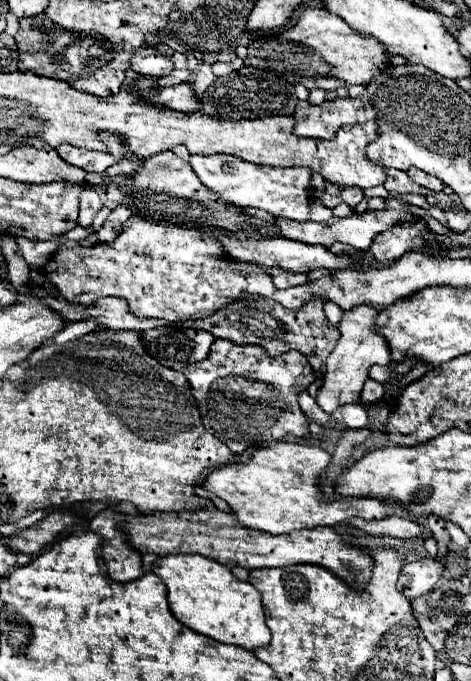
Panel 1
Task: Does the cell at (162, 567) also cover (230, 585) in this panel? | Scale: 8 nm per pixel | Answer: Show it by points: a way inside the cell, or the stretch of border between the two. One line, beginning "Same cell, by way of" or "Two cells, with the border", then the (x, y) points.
Same cell, by way of (195, 584)

